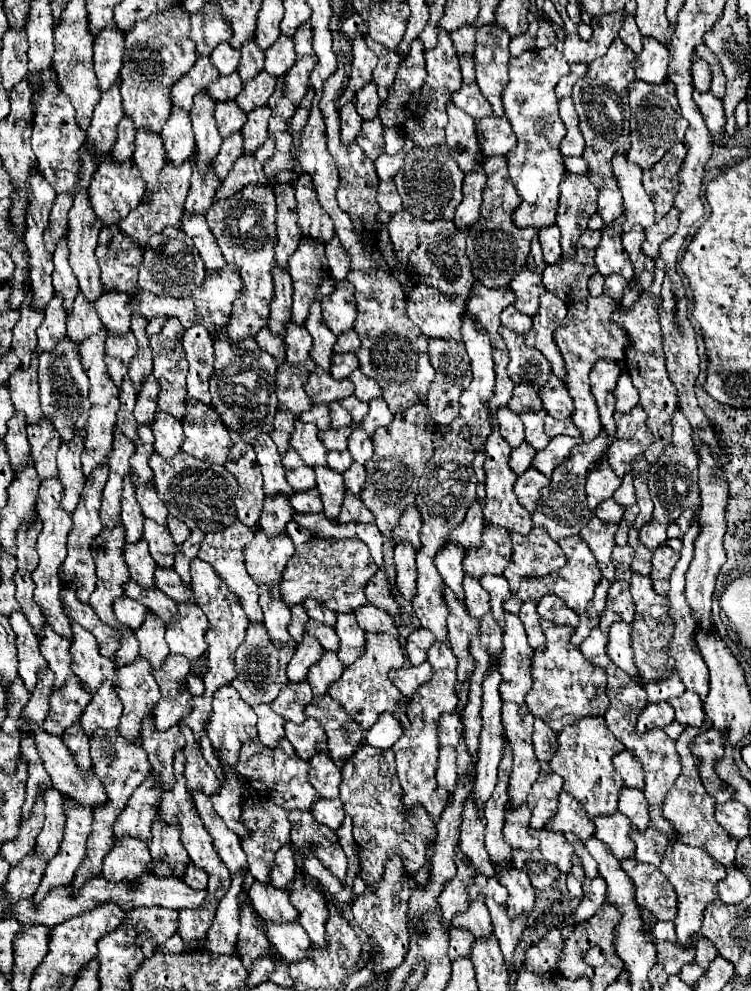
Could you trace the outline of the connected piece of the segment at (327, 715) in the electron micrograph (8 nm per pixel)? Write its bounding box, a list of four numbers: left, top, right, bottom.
[307,695,365,761]

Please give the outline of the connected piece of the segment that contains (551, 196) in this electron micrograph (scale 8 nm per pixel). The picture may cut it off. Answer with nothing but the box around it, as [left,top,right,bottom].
[503,41,569,229]

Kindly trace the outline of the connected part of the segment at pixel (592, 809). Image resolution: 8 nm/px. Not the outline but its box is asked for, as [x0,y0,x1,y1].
[549,717,623,821]

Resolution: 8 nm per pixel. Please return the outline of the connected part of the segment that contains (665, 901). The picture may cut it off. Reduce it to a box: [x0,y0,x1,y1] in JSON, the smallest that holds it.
[621,859,677,943]

